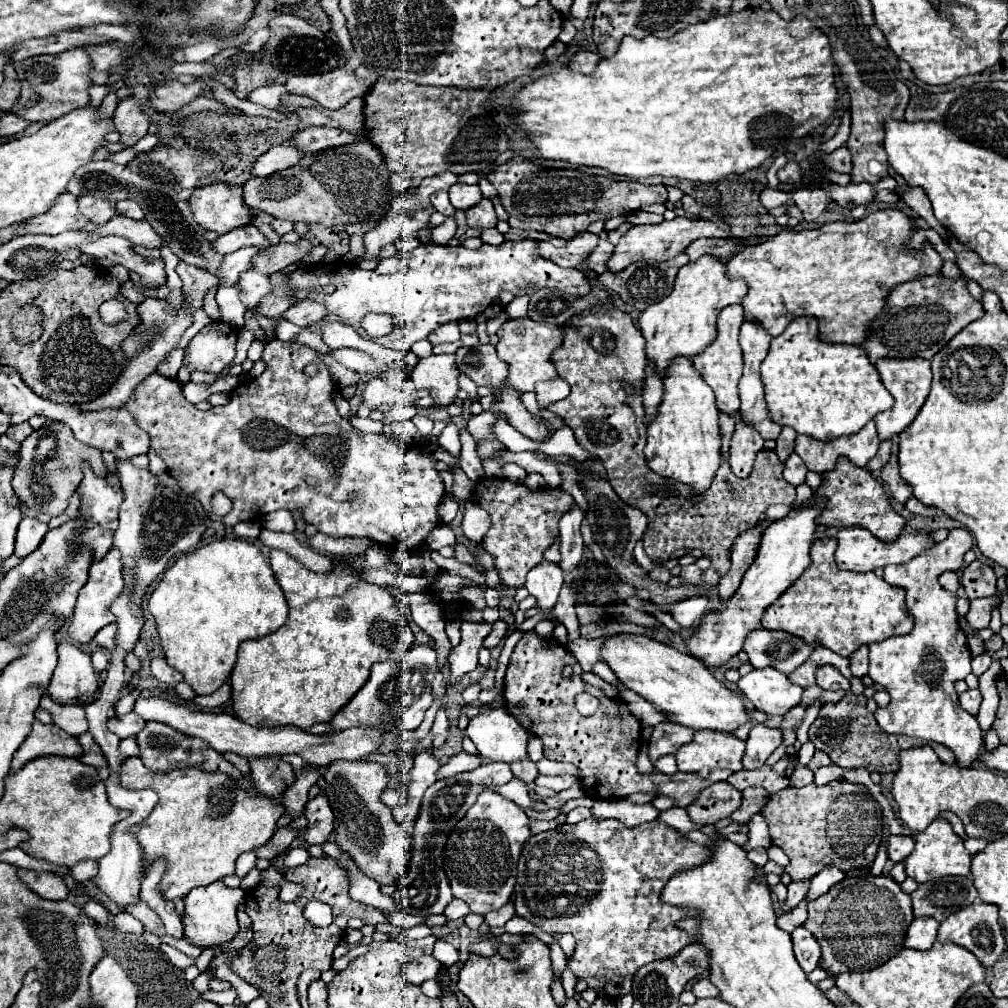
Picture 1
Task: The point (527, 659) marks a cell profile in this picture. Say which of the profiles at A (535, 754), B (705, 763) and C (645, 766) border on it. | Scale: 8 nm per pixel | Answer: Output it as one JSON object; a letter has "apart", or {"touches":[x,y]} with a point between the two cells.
{"A":{"touches":[541,741]},"B":{"touches":[709,770]},"C":{"touches":[636,762]}}

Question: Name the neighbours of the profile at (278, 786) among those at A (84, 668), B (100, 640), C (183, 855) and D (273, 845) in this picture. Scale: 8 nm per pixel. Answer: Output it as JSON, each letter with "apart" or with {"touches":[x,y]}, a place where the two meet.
{"A":"apart","B":"apart","C":{"touches":[268,797]},"D":"apart"}

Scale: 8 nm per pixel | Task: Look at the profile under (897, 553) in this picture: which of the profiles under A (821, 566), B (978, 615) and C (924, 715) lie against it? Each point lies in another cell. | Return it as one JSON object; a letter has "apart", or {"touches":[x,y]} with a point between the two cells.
{"A":{"touches":[842,569]},"B":"apart","C":{"touches":[911,558]}}

